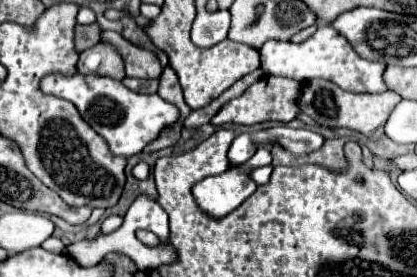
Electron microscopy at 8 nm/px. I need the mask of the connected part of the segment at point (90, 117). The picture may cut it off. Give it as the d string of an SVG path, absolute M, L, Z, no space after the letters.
M48 74L42 78L42 92L64 98L72 102L80 116L100 134L108 140L108 146L112 154L130 158L132 154L138 154L144 150L146 144L150 144L164 126L176 122L178 108L170 102L162 100L158 94L138 94L128 90L120 80L114 80L110 76L100 74Z

